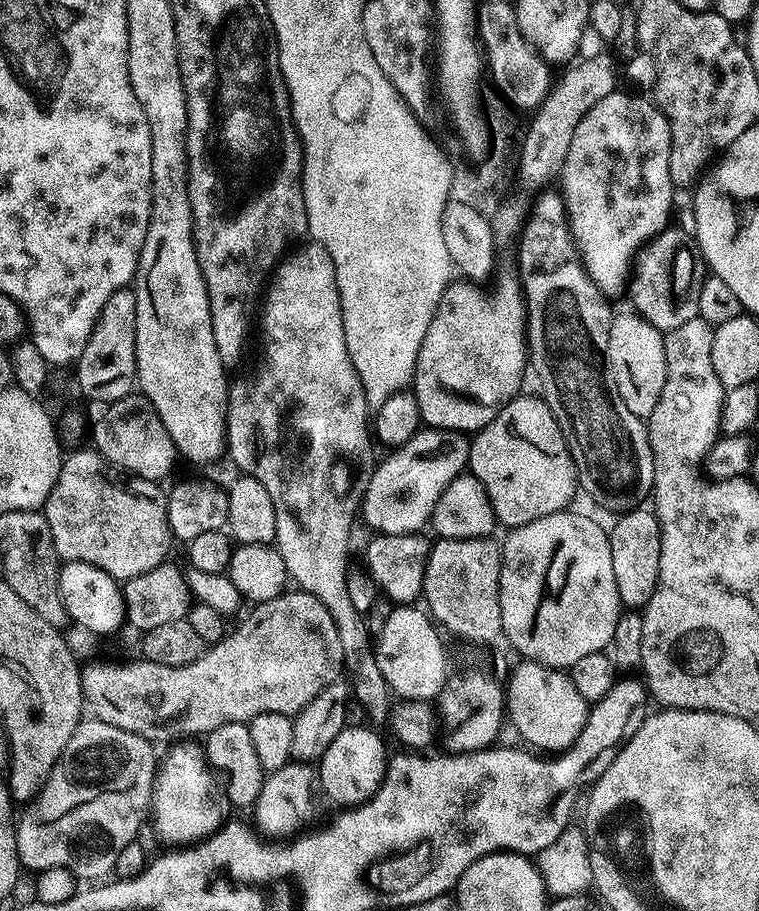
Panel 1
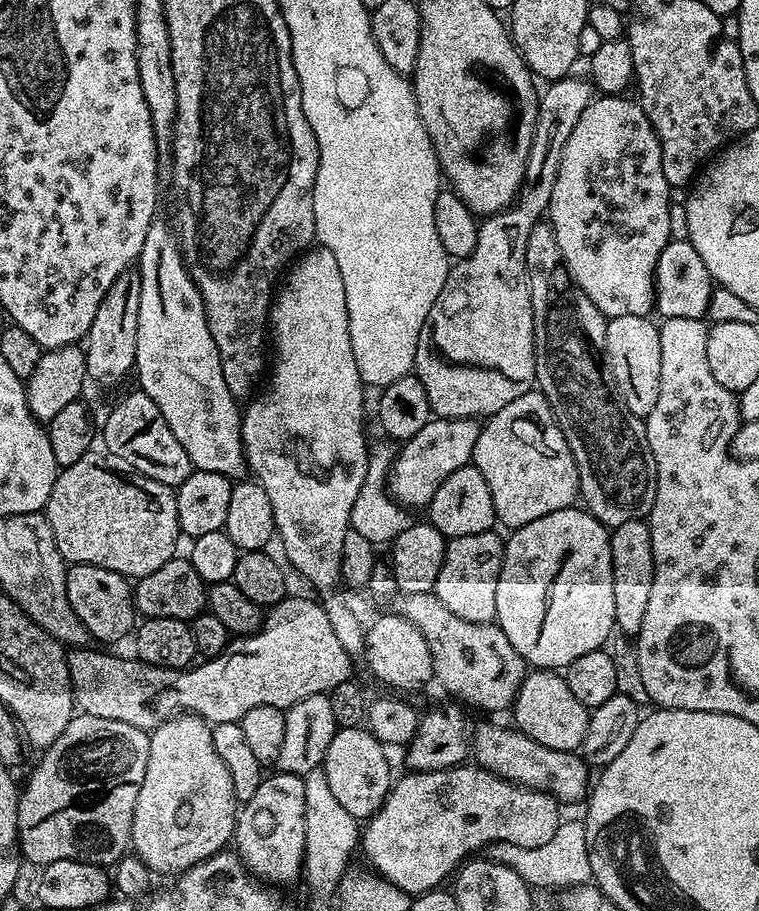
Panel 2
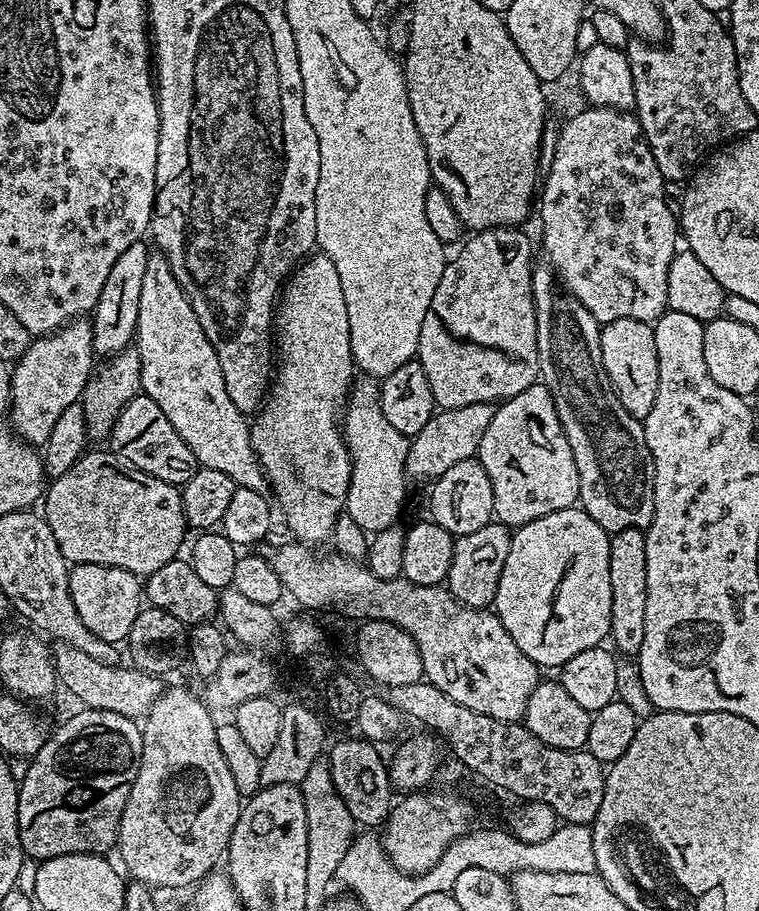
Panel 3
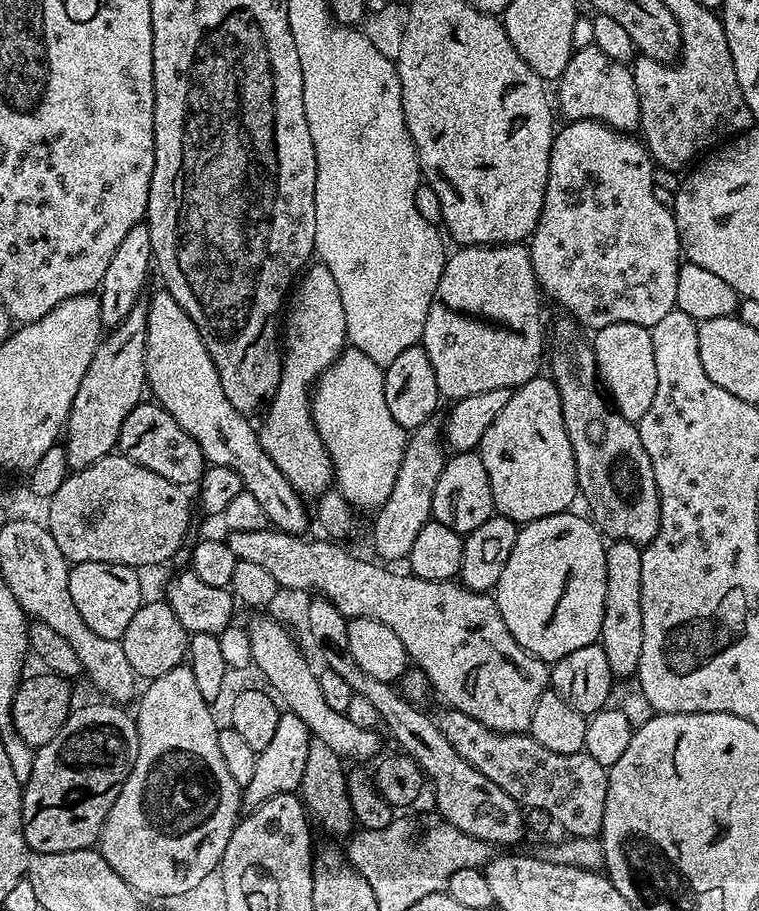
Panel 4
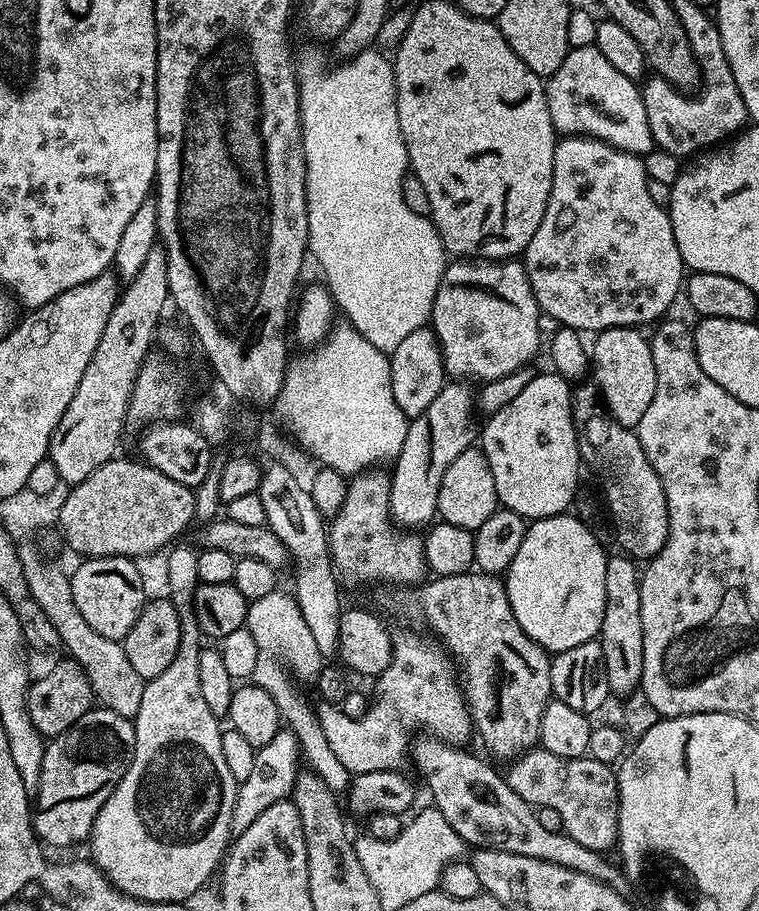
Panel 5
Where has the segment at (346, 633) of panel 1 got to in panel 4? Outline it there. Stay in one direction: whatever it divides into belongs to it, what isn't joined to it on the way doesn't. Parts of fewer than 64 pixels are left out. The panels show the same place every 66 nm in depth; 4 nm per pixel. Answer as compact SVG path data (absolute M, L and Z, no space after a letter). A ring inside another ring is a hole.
M313 263L299 277L298 283L291 289L286 316L287 312L288 325L282 328L278 390L263 413L264 425L259 425L258 435L262 450L266 450L274 466L286 474L290 486L294 486L294 490L305 498L319 498L333 487L334 471L331 456L312 420L310 393L320 375L340 357L348 344L342 294L338 294L338 282L334 282L334 274L330 274L325 264Z

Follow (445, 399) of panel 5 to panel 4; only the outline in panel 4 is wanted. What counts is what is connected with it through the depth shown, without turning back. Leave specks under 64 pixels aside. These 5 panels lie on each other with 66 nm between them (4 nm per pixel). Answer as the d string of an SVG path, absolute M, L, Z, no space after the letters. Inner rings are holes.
M435 419L427 420L409 435L392 497L375 513L376 521L372 524L372 544L376 547L377 554L381 556L377 556L381 561L407 561L410 550L414 546L414 538L418 538L418 530L422 530L422 526L426 526L432 519L434 486L438 486L438 478L442 474L446 459L446 448L442 443L442 428L441 425L439 428L436 423Z

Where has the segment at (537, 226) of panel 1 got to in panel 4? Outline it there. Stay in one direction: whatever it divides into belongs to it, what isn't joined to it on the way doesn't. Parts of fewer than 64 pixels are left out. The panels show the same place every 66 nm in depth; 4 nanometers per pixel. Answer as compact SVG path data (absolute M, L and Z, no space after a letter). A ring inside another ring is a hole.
M571 316L561 317L556 333L550 336L550 378L558 390L566 434L574 450L579 495L588 503L586 512L592 523L609 541L649 544L660 525L660 499L650 454L642 446L639 427L622 418L606 395L591 343L580 337L581 329Z

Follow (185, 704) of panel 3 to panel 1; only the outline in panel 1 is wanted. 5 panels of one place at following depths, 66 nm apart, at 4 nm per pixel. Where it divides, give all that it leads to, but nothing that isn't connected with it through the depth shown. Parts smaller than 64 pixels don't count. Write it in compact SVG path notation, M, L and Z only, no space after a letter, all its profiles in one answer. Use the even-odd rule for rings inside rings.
M176 742L172 746L165 756L163 753L156 770L150 803L150 828L152 824L157 838L165 840L170 844L168 846L191 846L208 839L225 823L226 796L199 743Z

